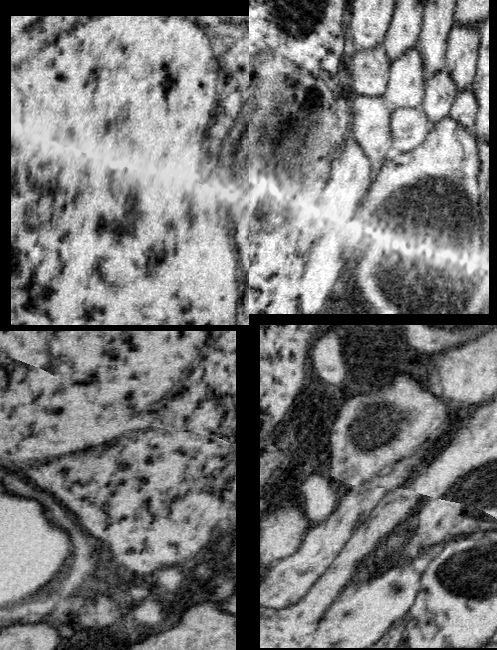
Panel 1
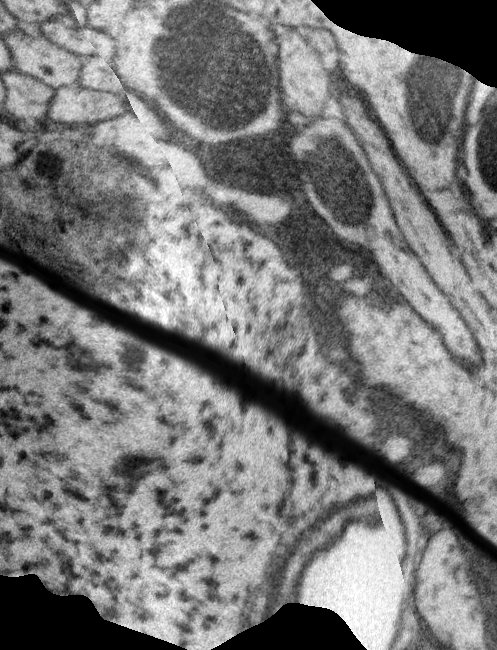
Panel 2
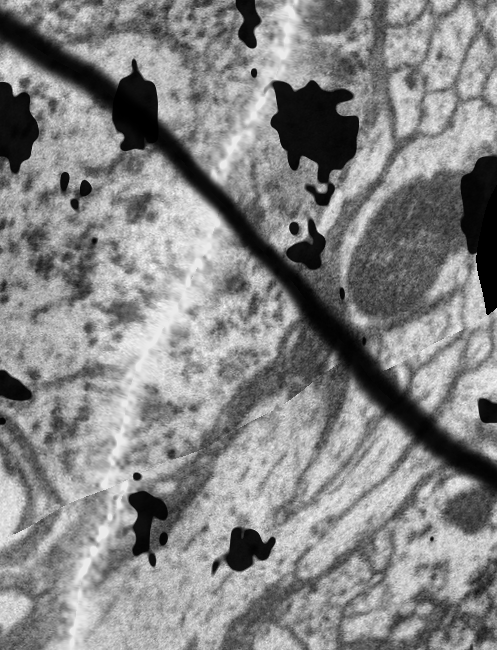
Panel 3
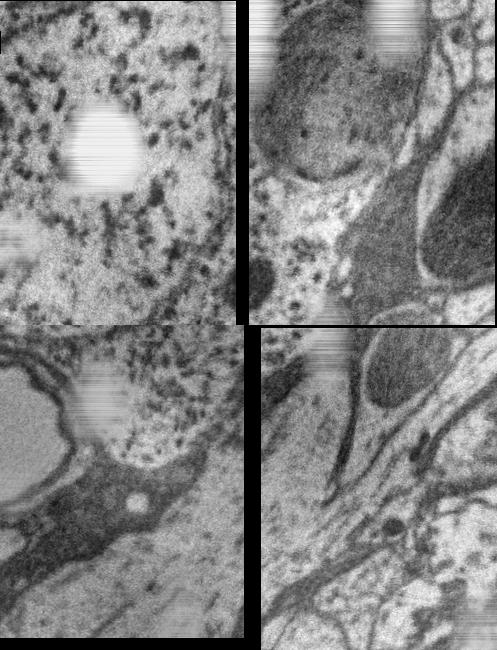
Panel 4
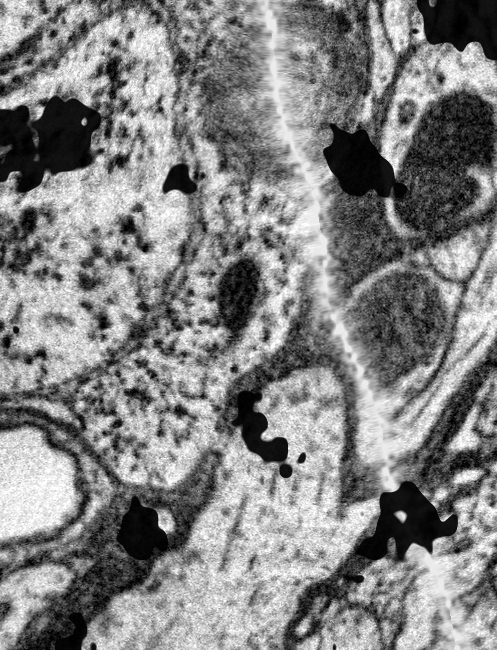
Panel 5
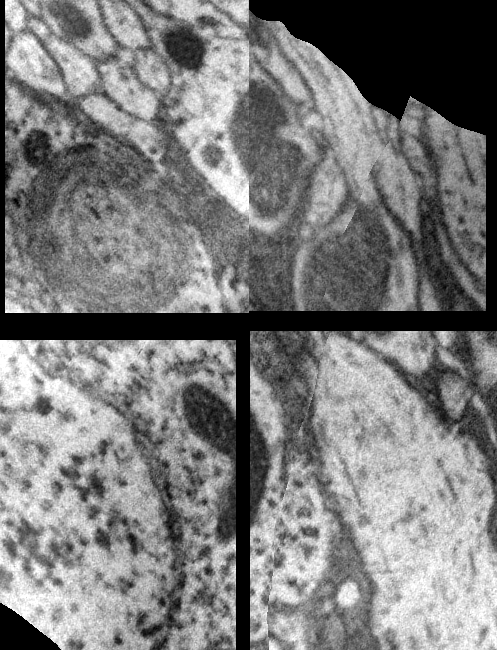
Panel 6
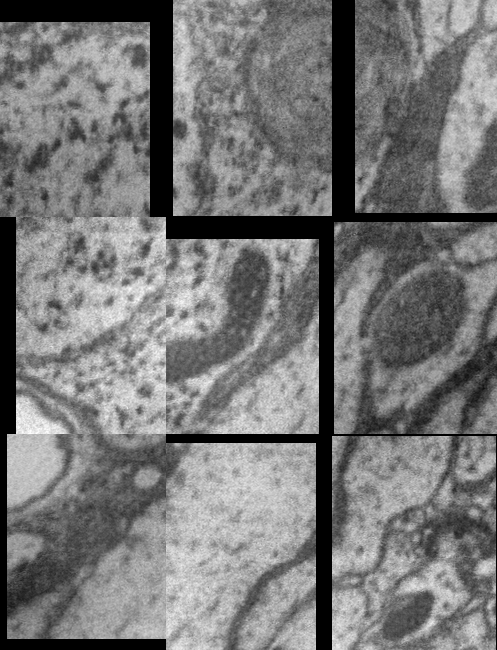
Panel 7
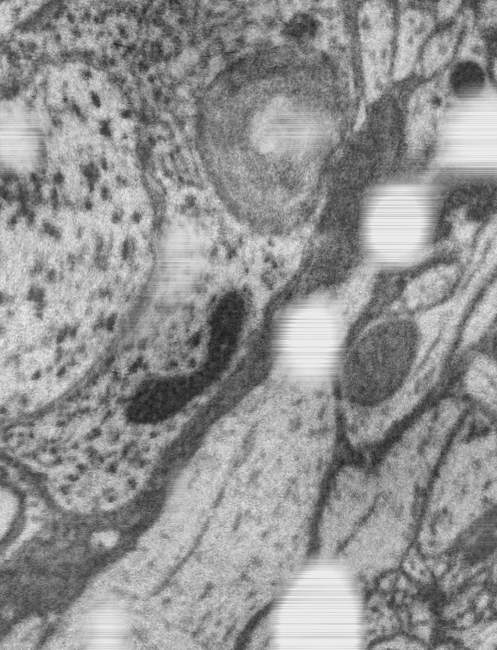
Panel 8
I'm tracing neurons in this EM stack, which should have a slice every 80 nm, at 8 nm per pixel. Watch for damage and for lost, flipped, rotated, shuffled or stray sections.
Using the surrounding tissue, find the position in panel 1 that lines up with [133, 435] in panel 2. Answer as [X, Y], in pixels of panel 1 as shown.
[70, 286]

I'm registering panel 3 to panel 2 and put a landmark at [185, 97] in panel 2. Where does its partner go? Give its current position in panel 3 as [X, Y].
[382, 225]

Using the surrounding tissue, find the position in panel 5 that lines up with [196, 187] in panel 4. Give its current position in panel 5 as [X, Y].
[177, 203]

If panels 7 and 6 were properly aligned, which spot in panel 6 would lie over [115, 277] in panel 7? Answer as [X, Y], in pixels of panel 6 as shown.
[120, 552]

